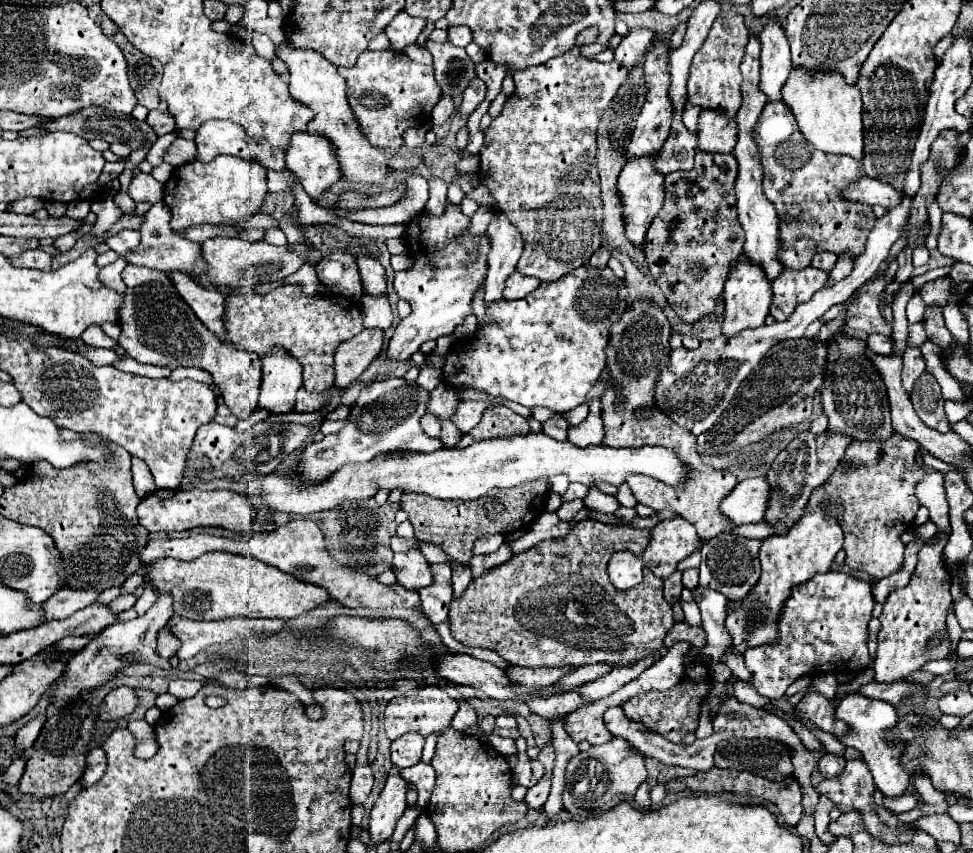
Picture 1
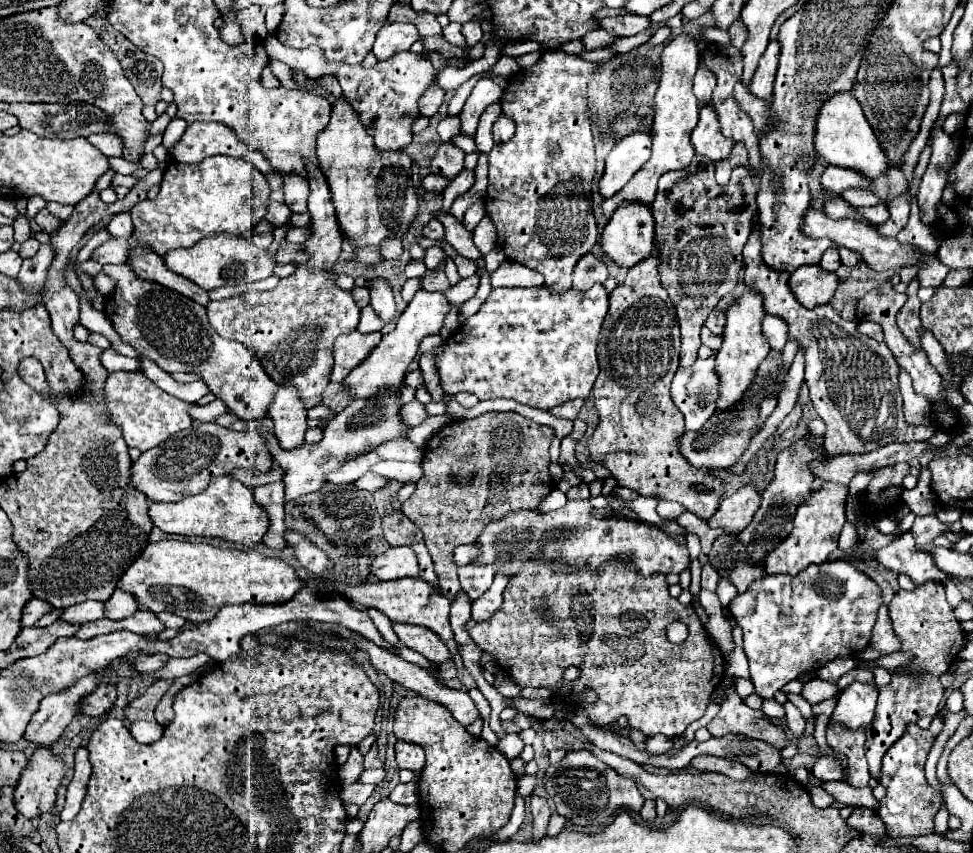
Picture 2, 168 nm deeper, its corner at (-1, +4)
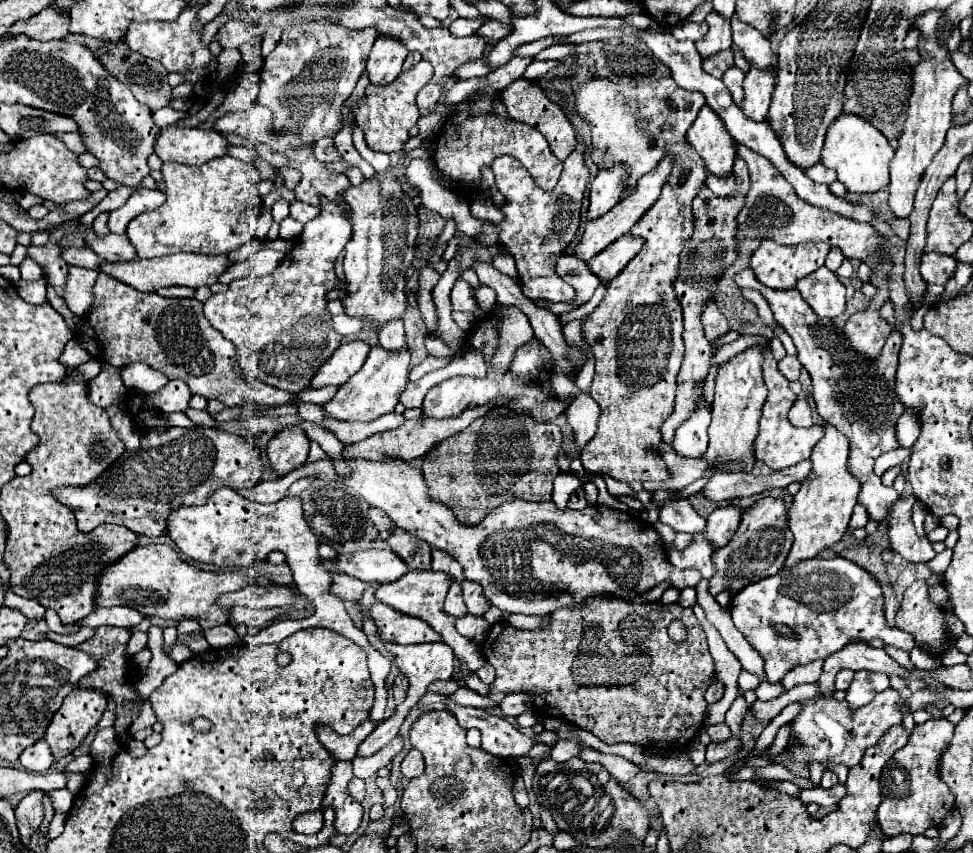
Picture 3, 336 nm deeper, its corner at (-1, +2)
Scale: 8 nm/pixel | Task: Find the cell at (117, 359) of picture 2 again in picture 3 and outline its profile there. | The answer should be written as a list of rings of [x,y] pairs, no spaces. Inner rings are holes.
[[[103,364],[99,376],[95,376],[91,380],[89,386],[89,400],[97,406],[113,406],[113,404],[121,404],[125,400],[127,388],[121,380],[121,368]]]

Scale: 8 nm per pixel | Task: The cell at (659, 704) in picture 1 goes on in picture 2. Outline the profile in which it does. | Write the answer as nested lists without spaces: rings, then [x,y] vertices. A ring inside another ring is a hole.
[[[529,562],[523,566],[521,574],[511,578],[503,598],[503,606],[493,618],[487,622],[467,622],[467,632],[475,644],[483,652],[493,654],[517,686],[549,688],[555,692],[551,700],[559,700],[569,708],[579,708],[593,724],[619,730],[617,720],[625,716],[629,724],[627,730],[639,730],[647,738],[653,734],[679,738],[691,722],[705,714],[709,696],[723,682],[725,656],[709,640],[693,606],[683,606],[669,596],[665,576],[653,574],[651,578],[639,578],[631,562],[607,562],[607,566],[595,574],[567,574],[567,578],[559,578],[559,574],[547,570],[547,566]],[[675,620],[687,624],[689,646],[671,644],[667,640],[665,628]],[[569,666],[579,668],[579,678],[573,684],[563,684],[563,672]],[[585,690],[593,690],[597,702],[583,704]]]

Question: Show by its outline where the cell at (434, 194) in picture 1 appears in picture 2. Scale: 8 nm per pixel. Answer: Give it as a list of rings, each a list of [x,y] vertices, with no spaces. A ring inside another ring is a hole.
[[[437,214],[435,218],[441,220],[441,224],[445,226],[445,240],[465,258],[469,260],[479,260],[483,258],[483,254],[477,250],[477,246],[473,244],[473,236],[465,230],[465,226],[461,222],[457,222],[451,214],[449,216],[441,216]]]

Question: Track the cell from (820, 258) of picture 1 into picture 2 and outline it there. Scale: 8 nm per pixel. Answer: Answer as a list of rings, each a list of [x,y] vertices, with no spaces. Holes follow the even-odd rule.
[[[835,246],[827,248],[827,250],[825,250],[825,254],[823,254],[823,258],[821,258],[821,262],[819,262],[819,266],[821,266],[823,270],[835,272],[835,270],[841,266],[841,260],[839,260],[839,250],[837,250]]]

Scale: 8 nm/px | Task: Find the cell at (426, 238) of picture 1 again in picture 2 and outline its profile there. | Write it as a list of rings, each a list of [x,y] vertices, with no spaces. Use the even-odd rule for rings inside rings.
[[[419,290],[415,298],[409,302],[407,310],[399,316],[395,330],[385,334],[381,342],[373,348],[373,352],[357,368],[353,368],[349,376],[343,380],[343,386],[349,388],[349,398],[365,400],[365,398],[373,398],[381,388],[391,388],[391,390],[401,388],[405,372],[417,354],[419,342],[429,334],[439,334],[447,312],[449,312],[449,302],[443,294]]]

